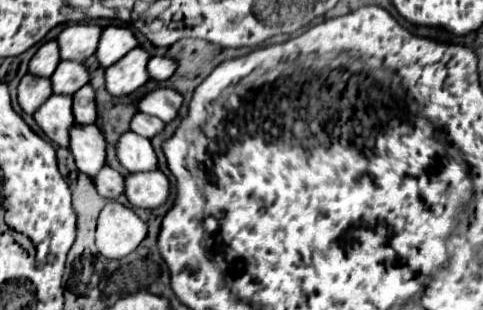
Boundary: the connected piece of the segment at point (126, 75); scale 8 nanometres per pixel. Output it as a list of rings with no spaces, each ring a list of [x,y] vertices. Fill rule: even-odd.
[[[134,47],[114,65],[110,65],[104,73],[108,93],[122,97],[144,85],[148,81],[148,71],[146,71],[148,59],[150,55],[142,47]]]

